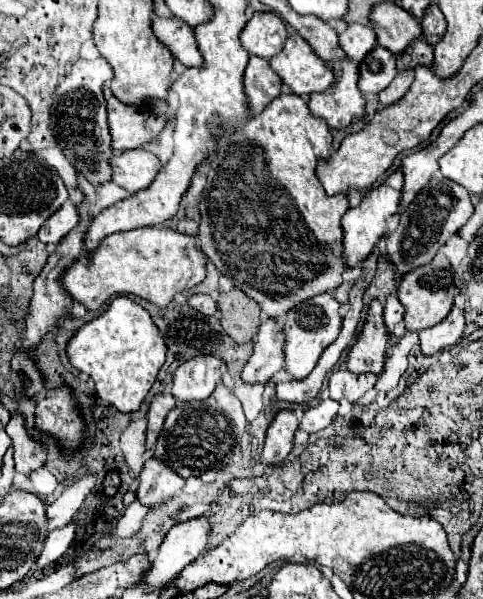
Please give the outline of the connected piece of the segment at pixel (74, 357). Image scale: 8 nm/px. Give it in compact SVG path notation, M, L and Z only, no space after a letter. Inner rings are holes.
M120 296L112 300L102 316L84 324L72 336L66 352L72 366L94 380L96 394L106 404L120 412L134 412L156 382L158 370L164 364L166 342L146 310L128 296Z

